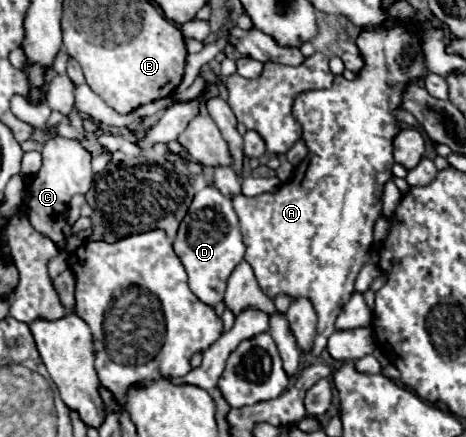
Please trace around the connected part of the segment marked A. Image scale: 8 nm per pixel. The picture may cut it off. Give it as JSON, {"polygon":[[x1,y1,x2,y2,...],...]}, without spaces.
{"polygon":[[387,18,379,28,361,30,357,48,365,66,357,72,353,82,343,82,343,76,335,76,331,88,305,92,305,96,295,100,293,112,303,126,301,138,305,140,309,154,293,170,293,178,289,178,287,186,279,186,271,194,265,192,253,198,243,194,233,198,243,242,247,246,245,260,253,268,263,294,269,298,279,294,293,298,301,296,313,304,319,316,313,356,321,354,327,338,335,332,335,318,355,292,355,278,367,262,367,252,373,242,373,226,381,216,383,186,391,178,393,140,401,130,397,108,401,108,403,92,407,84,419,82,427,74,419,36,393,18]]}

